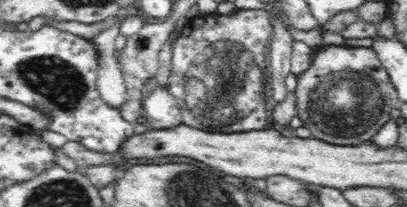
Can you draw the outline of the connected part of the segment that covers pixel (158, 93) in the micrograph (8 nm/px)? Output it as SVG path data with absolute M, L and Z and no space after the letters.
M157 85L142 102L142 109L150 129L167 129L182 123L182 111L167 85Z

